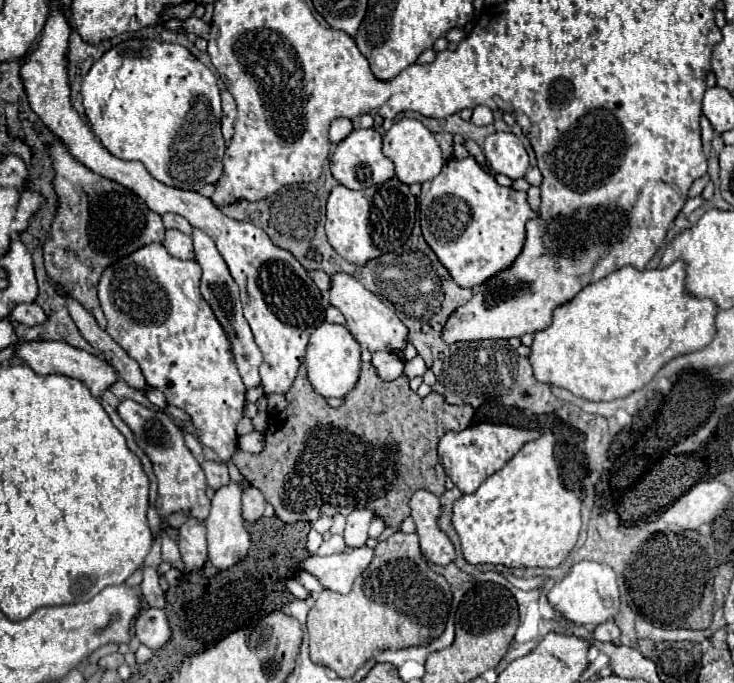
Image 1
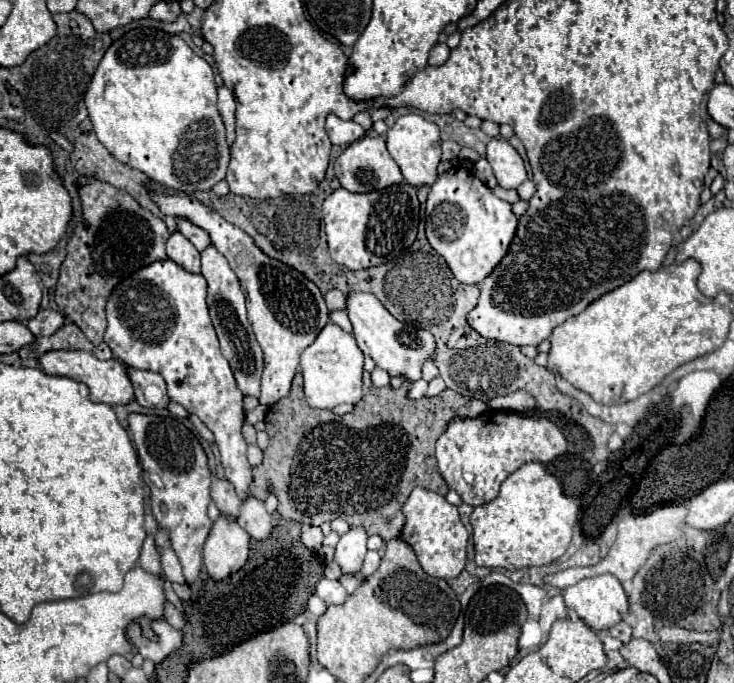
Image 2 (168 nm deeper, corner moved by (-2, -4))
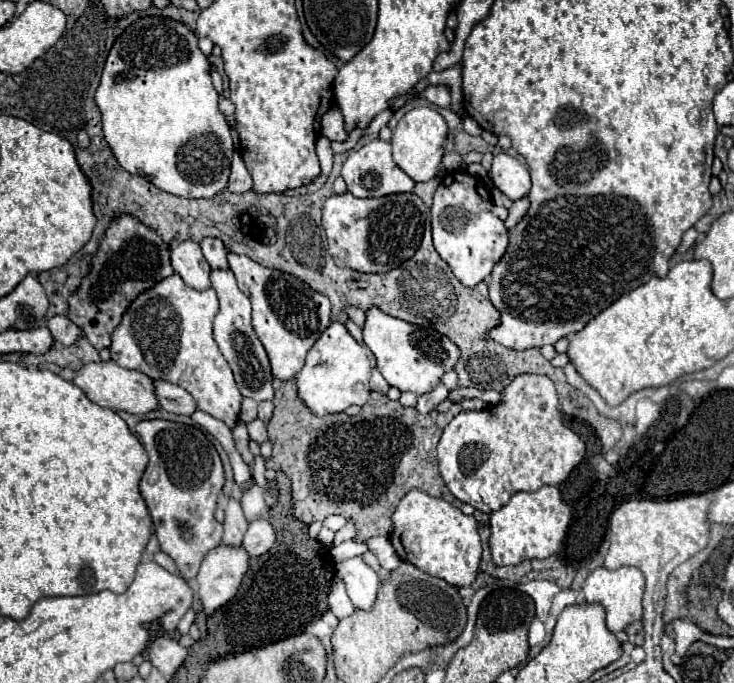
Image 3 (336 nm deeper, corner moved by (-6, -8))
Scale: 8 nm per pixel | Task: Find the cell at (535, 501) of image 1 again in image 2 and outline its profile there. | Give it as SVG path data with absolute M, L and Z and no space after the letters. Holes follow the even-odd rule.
M526 462L502 482L494 500L474 508L470 516L474 528L474 562L506 570L552 564L566 554L572 542L578 510L578 504L564 496L560 482L542 462Z

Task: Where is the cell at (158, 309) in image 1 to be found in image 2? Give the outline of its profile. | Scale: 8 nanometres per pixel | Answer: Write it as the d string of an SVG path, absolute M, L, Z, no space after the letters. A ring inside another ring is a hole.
M156 260L114 286L108 296L106 314L108 328L104 342L110 346L114 358L140 370L158 372L166 380L170 400L182 404L212 430L226 480L234 484L238 496L244 500L252 480L252 466L246 460L248 444L242 438L244 394L236 386L228 360L220 352L208 316L204 276L186 272L174 260Z

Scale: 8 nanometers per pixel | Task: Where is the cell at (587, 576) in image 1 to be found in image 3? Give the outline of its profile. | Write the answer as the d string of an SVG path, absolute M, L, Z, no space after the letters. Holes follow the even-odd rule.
M620 566L616 570L596 568L584 582L586 602L600 602L606 608L606 624L612 632L620 632L636 620L642 620L642 594L644 594L644 574L636 566Z

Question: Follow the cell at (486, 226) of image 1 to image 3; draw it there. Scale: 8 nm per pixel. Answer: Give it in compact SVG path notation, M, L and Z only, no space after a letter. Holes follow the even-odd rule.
M466 172L448 174L434 192L432 202L432 236L440 258L450 266L462 284L478 284L490 276L494 264L504 256L508 230L500 218L492 214L490 192L480 178Z

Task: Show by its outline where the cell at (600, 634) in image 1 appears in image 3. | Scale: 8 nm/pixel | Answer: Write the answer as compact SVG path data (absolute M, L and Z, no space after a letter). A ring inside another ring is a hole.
M634 622L626 628L628 632L628 640L634 644L634 646L642 646L644 644L644 628L642 628L642 622Z

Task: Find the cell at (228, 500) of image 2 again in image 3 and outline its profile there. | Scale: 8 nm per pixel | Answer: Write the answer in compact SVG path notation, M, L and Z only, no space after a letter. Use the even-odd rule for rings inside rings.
M230 498L228 506L226 506L226 520L224 520L224 538L222 538L222 544L226 544L226 546L240 546L246 528L248 528L248 522L244 518L240 502L234 500L234 498Z

